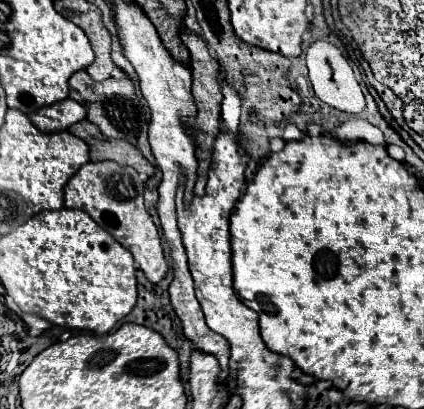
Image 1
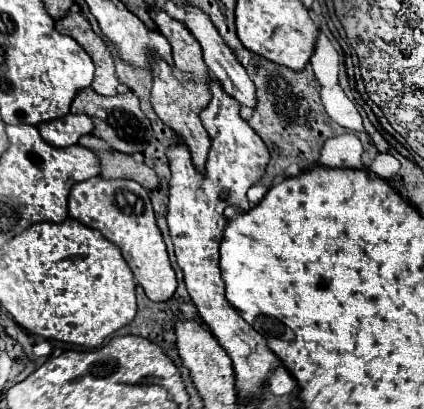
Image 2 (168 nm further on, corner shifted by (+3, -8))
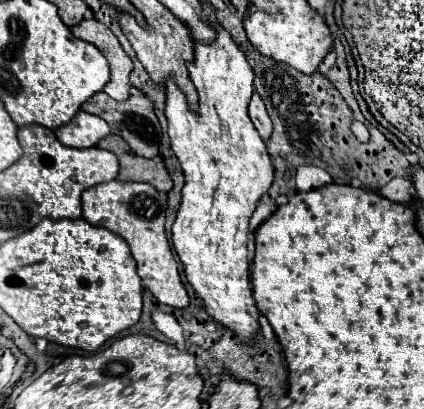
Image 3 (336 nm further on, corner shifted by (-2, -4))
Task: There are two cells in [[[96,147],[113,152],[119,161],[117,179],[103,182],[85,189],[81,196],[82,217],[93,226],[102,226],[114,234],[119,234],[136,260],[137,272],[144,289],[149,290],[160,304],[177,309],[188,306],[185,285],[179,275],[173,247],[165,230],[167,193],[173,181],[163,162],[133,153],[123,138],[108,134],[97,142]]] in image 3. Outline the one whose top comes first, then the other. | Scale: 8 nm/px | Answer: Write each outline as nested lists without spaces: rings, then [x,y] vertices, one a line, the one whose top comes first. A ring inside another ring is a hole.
[[[110,133],[99,140],[96,147],[115,154],[119,161],[119,181],[148,182],[163,193],[169,193],[173,187],[173,181],[163,162],[133,153],[120,136]]]
[[[113,179],[85,189],[81,196],[82,217],[93,226],[102,226],[119,234],[136,260],[137,272],[144,289],[149,290],[160,304],[177,309],[188,306],[185,285],[179,275],[173,247],[165,230],[167,193],[163,193],[148,182],[119,181]]]

